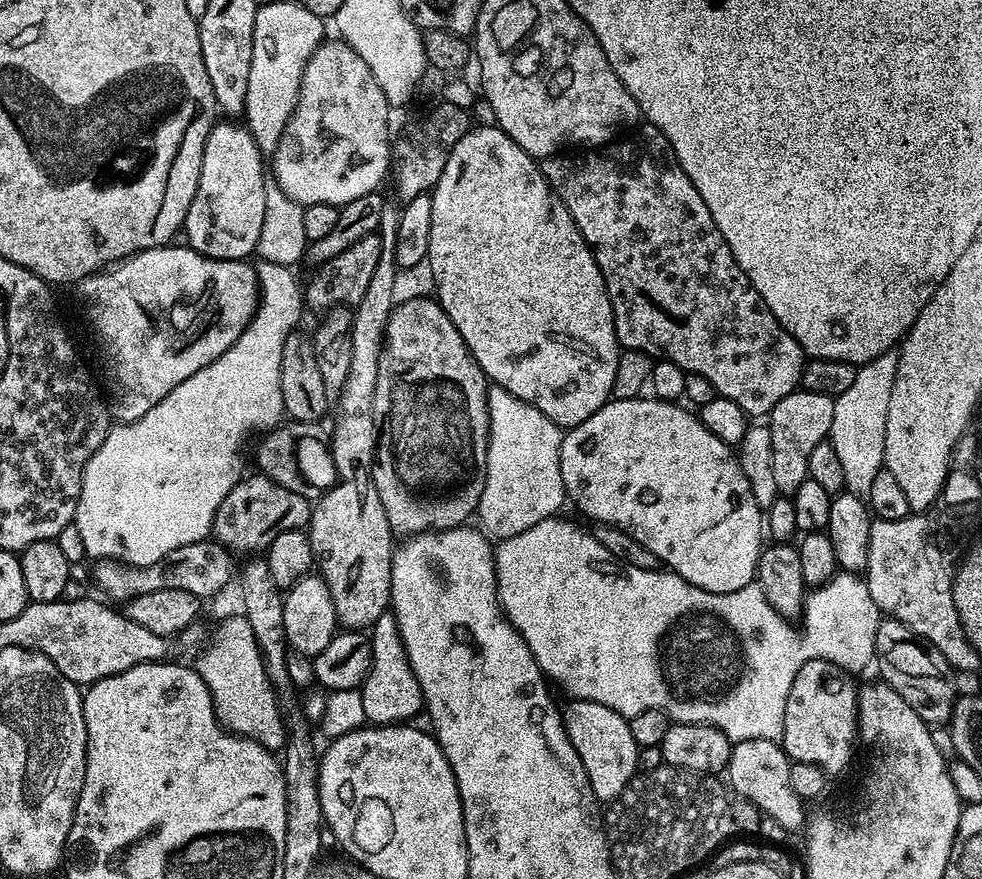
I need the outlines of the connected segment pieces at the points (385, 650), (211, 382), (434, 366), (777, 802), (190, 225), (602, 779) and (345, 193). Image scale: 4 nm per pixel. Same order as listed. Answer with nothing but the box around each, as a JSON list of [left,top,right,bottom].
[[360,611,424,725],[74,260,306,568],[372,296,490,538],[726,740,806,834],[183,122,266,261],[562,699,640,802],[270,38,392,206]]

